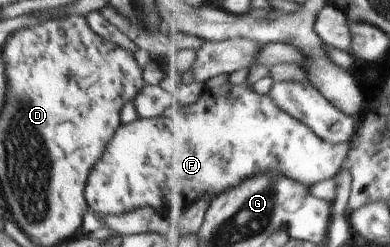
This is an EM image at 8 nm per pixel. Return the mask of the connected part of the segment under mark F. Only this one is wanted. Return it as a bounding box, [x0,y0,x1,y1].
[84,81,351,223]

